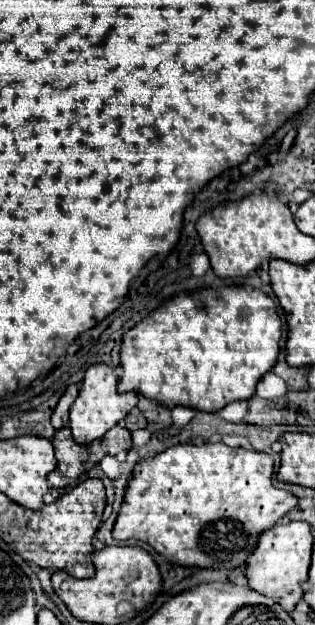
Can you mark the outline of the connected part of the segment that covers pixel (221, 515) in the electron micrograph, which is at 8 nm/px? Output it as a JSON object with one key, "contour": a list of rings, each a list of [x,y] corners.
{"contour":[[[204,442],[202,446],[176,444],[152,458],[140,460],[134,466],[112,536],[120,542],[146,542],[158,554],[178,566],[214,570],[240,568],[252,554],[258,536],[264,530],[272,528],[284,514],[288,514],[296,506],[296,496],[286,490],[274,488],[272,472],[272,456],[256,450],[230,448],[222,442]]]}

